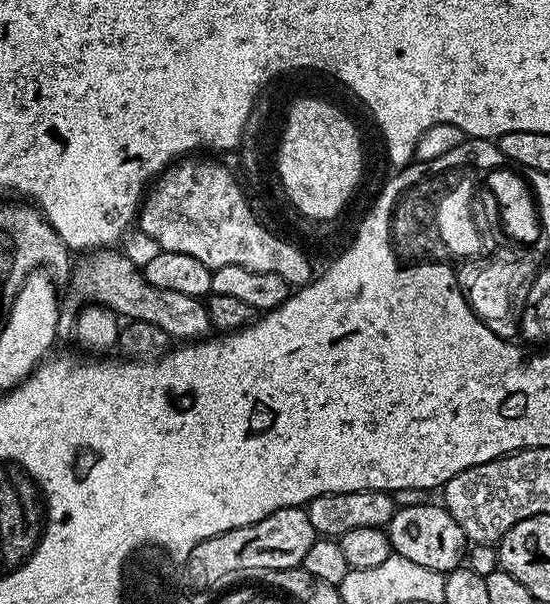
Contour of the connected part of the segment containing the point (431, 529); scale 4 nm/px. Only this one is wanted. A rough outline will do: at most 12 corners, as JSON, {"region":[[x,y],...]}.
{"region":[[442,505],[400,506],[394,554],[446,573],[464,562],[463,530]]}

